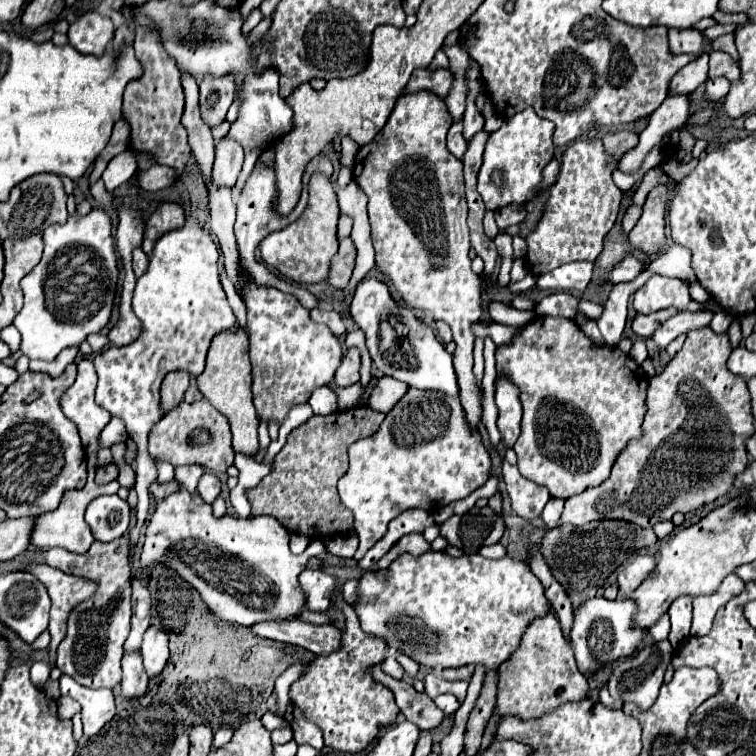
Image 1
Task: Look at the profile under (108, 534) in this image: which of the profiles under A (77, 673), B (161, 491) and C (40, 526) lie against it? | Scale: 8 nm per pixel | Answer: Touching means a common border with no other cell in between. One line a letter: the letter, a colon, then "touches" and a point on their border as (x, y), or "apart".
A: touches (110, 541)
B: apart
C: touches (85, 512)

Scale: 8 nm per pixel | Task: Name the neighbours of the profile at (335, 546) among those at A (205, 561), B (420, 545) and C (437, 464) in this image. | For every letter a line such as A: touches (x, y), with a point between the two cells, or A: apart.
A: touches (324, 546)
B: apart
C: touches (357, 546)

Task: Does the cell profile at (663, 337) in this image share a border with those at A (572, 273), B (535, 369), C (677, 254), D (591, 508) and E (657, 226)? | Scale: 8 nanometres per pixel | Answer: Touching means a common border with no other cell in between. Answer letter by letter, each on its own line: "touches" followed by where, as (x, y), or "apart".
A: apart
B: apart
C: apart
D: touches (697, 328)
E: apart

